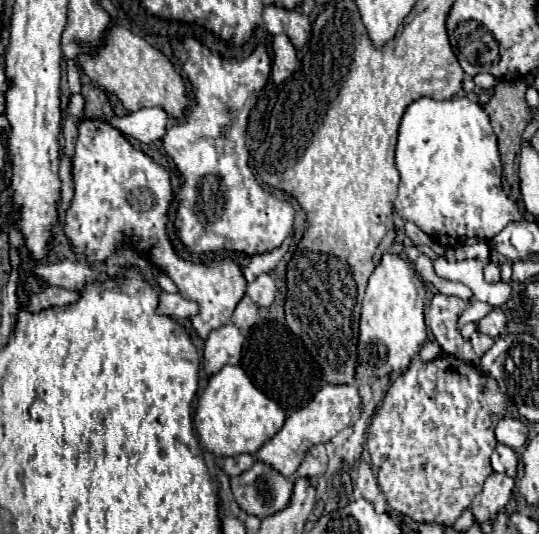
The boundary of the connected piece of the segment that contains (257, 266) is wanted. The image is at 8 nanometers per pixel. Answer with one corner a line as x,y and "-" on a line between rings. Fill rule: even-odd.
292,235
274,251
270,253
262,253
262,255
254,255
250,265
242,269
244,278
248,280
254,280
261,273
269,273
276,267
276,263
282,259
288,252
288,247
292,243

